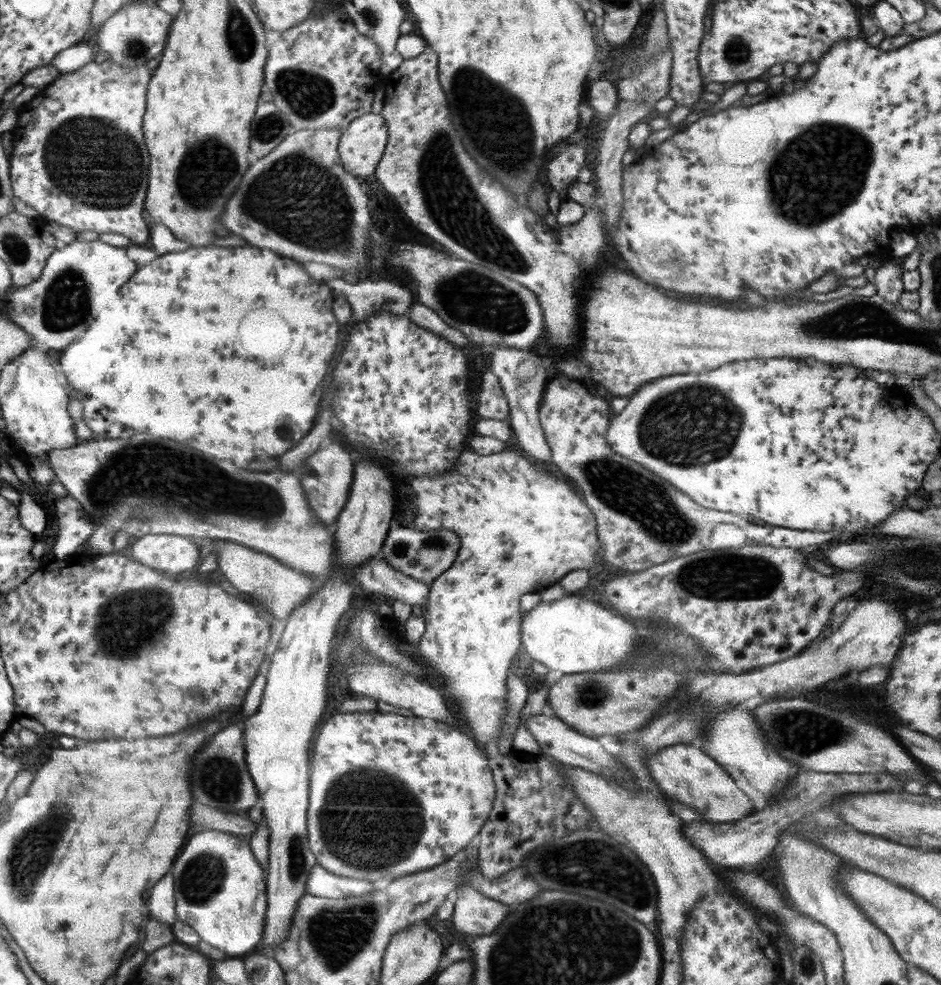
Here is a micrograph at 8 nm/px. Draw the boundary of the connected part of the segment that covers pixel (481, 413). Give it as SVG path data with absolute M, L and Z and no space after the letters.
M490 370L482 374L478 396L477 417L492 420L508 420L509 404L498 377Z

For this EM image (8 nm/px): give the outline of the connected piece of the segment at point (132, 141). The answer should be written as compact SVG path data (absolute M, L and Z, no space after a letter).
M108 59L102 63L90 62L72 74L61 74L54 83L40 90L32 98L32 101L22 107L18 123L12 128L15 143L9 156L11 164L9 175L11 176L13 196L36 210L50 224L56 222L56 224L72 228L77 233L83 230L91 230L98 234L104 234L104 232L123 234L130 238L130 244L145 246L150 234L142 217L145 209L146 188L148 188L149 183L149 152L146 150L146 143L144 136L142 136L142 116L146 110L147 89L151 77L147 65L136 66L136 69L132 69L128 66L120 66Z

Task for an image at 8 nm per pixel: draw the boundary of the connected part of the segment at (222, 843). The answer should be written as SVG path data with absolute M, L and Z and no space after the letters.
M224 831L198 832L172 868L177 920L189 924L201 940L229 957L250 952L262 940L267 913L266 872L254 858L248 839Z

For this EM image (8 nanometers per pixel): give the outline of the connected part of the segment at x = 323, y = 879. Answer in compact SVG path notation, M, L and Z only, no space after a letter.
M316 863L306 883L306 893L322 898L341 899L369 895L375 891L374 882L336 876Z

